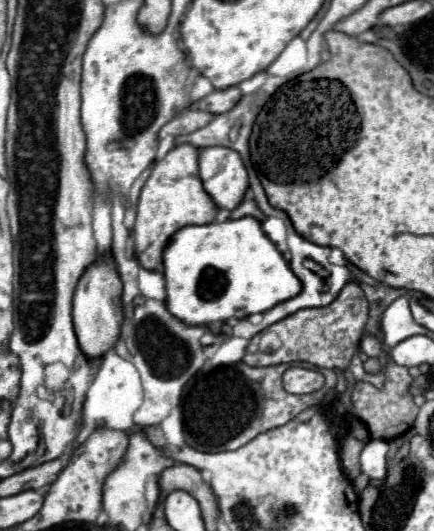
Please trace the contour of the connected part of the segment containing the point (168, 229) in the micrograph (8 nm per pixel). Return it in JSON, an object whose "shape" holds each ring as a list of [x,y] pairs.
{"shape":[[[190,143],[176,145],[168,151],[168,155],[154,163],[150,177],[146,179],[140,201],[136,207],[136,223],[132,229],[132,237],[136,241],[136,257],[142,267],[152,271],[164,271],[162,251],[168,239],[186,225],[204,225],[216,219],[218,207],[206,195],[200,173],[198,173],[198,149]]]}

